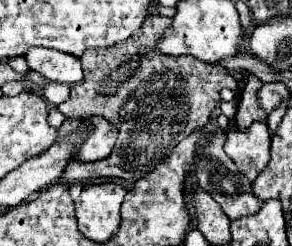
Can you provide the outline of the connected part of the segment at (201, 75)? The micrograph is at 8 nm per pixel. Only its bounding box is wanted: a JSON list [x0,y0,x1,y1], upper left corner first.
[57,16,237,184]

